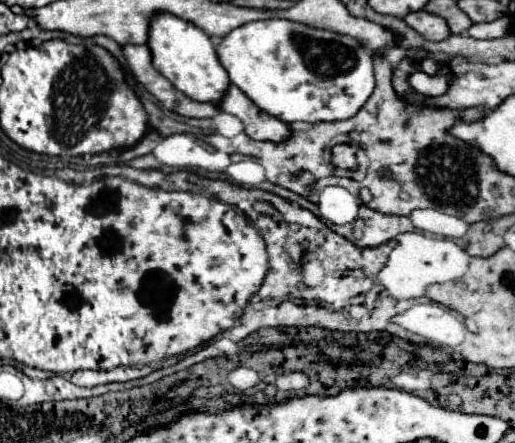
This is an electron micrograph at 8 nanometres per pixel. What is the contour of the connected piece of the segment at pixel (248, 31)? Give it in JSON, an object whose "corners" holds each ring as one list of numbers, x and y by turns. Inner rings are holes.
{"corners":[[268,18,242,24,222,38,216,48,218,60,236,84,256,106,264,112,280,118,282,122,334,122,352,118,370,98,374,90,372,54,354,38,336,34,332,30,320,30,286,18]]}

